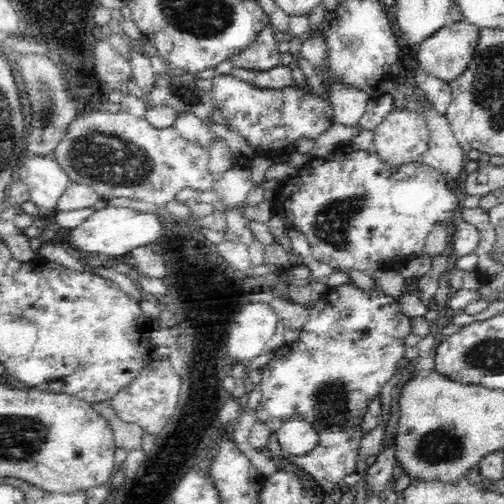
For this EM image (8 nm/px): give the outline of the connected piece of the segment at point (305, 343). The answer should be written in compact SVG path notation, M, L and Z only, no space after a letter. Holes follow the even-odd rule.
M351 282L326 289L320 298L310 305L309 316L299 332L298 340L276 349L270 362L260 368L261 382L258 391L262 394L262 400L256 411L259 421L266 424L272 432L266 444L266 451L292 461L296 464L295 468L304 469L324 494L335 492L340 480L348 474L356 473L358 450L363 437L360 427L363 416L370 402L374 401L374 396L378 396L384 384L394 378L399 364L405 361L406 347L401 343L401 338L410 333L411 318L400 311L397 298L386 295L379 288L364 290ZM297 419L316 428L318 444L302 456L284 455L274 434L282 424Z

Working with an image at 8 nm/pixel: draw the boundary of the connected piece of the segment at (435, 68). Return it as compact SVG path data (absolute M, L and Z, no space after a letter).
M466 20L455 21L451 26L440 28L434 36L420 44L417 58L419 65L430 75L449 84L462 76L474 60L481 28Z

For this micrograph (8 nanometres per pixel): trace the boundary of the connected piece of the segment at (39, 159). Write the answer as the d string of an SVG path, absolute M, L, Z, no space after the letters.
M30 155L22 158L15 178L28 186L30 201L44 210L56 209L60 196L71 184L52 156Z

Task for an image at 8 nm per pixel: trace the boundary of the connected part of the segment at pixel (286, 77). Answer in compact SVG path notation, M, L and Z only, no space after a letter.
M278 65L272 70L254 71L242 68L233 68L230 72L232 76L260 89L284 90L294 86L294 76L289 65Z

